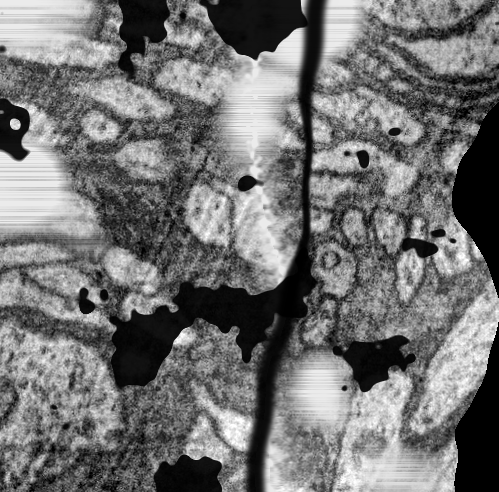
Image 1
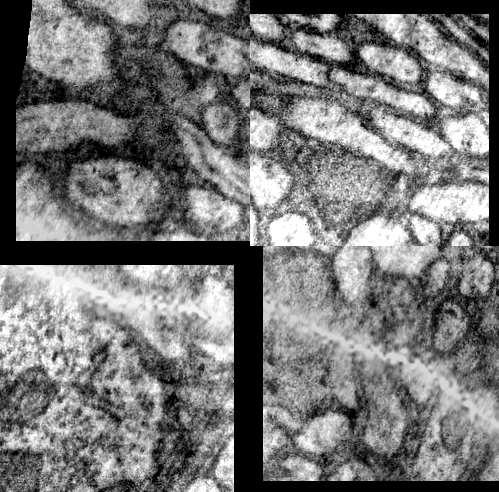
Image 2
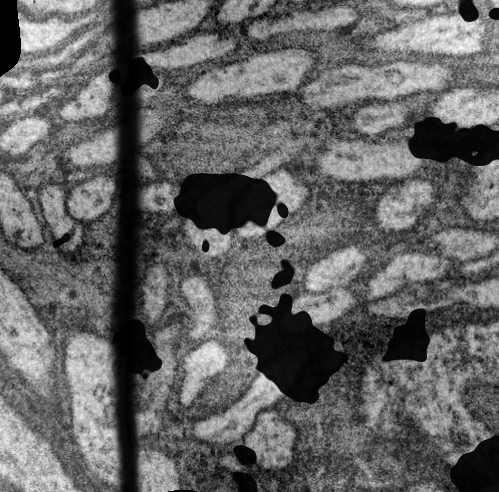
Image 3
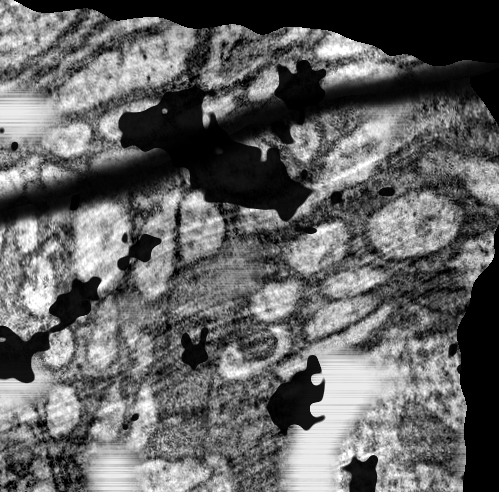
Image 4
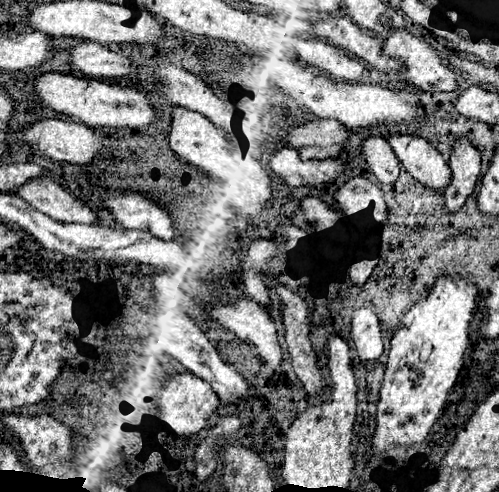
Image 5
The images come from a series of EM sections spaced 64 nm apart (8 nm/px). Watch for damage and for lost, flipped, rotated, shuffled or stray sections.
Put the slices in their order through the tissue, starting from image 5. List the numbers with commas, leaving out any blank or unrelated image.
5, 3, 1, 4, 2

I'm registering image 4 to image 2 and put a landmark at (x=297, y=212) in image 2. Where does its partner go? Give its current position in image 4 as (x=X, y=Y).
(x=183, y=196)

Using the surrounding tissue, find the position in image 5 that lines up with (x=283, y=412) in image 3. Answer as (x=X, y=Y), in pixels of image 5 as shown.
(x=182, y=379)

